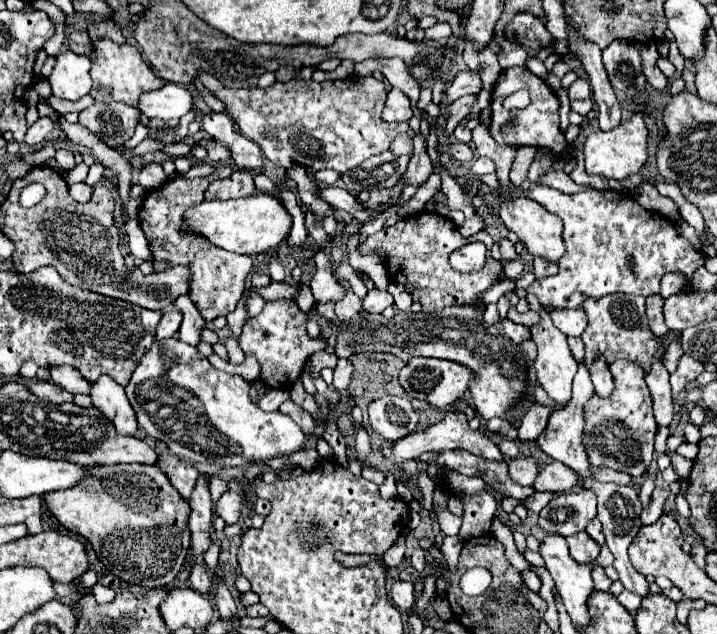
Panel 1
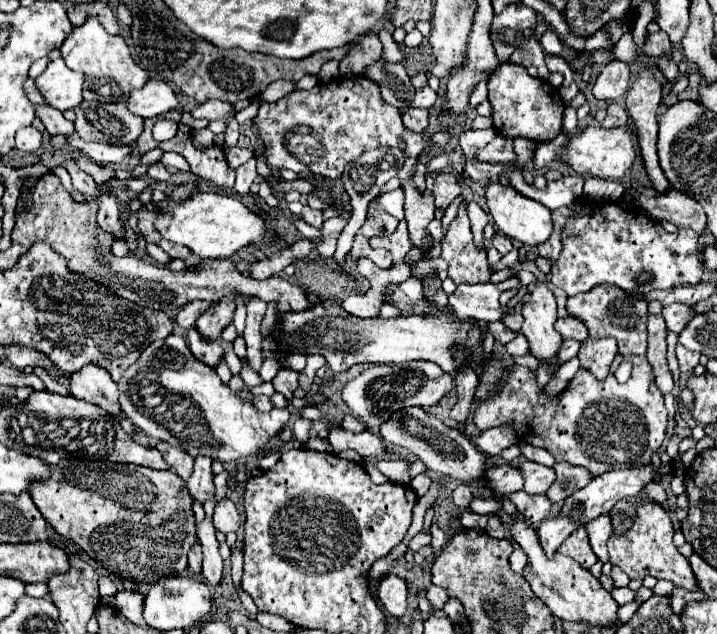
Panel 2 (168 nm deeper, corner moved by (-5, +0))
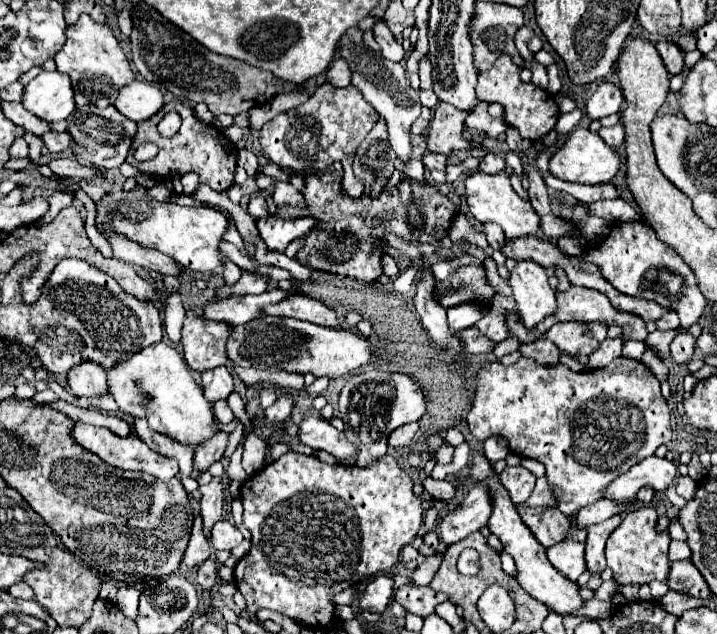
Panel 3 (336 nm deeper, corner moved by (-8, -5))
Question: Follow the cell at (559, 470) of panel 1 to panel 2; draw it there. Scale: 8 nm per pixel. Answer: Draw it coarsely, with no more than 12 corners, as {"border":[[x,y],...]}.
{"border":[[522,462],[524,492],[544,494],[554,482],[554,470],[536,462]]}

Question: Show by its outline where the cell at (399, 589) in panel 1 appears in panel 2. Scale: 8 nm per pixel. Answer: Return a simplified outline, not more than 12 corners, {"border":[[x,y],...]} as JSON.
{"border":[[386,574],[378,602],[396,618],[406,612],[406,582]]}

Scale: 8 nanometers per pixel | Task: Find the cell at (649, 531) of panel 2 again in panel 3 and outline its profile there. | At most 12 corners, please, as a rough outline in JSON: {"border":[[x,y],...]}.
{"border":[[639,505],[609,535],[605,557],[621,583],[667,581],[667,531]]}

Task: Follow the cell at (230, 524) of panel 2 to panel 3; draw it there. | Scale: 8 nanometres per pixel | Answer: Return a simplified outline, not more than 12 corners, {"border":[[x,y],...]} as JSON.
{"border":[[221,519],[213,525],[211,545],[231,551],[243,541],[241,531]]}

